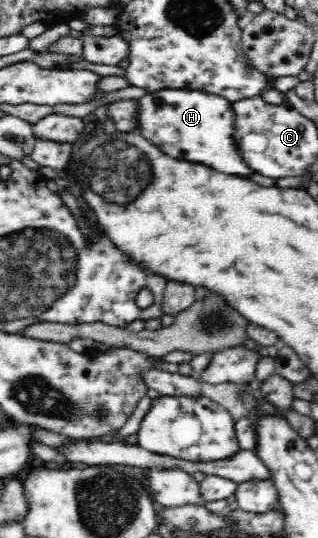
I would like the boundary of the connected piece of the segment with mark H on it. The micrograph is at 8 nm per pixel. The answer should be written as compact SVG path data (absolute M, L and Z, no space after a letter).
M164 89L147 93L136 101L136 132L177 160L209 165L228 175L246 178L251 169L246 166L234 140L234 110L224 97L186 91Z

